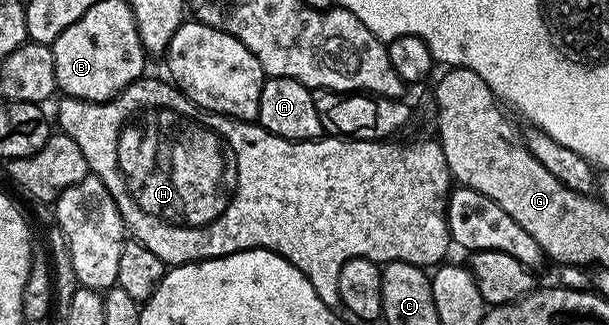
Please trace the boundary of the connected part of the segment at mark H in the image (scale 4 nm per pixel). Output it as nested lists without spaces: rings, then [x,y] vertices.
[[[144,76],[138,78],[133,84],[129,84],[115,98],[110,98],[108,102],[90,102],[89,100],[81,100],[80,98],[60,97],[59,102],[59,122],[57,118],[57,126],[60,131],[75,141],[77,148],[81,148],[81,156],[85,156],[88,171],[94,177],[101,180],[101,184],[105,184],[105,188],[109,188],[109,196],[113,196],[113,200],[117,204],[117,212],[121,212],[121,220],[123,221],[126,233],[130,235],[134,241],[139,242],[145,248],[149,248],[149,252],[153,252],[153,256],[157,256],[168,267],[183,266],[186,262],[200,262],[206,258],[220,258],[226,254],[232,254],[238,250],[276,250],[285,260],[289,260],[289,264],[293,264],[293,268],[297,268],[309,280],[309,284],[313,284],[313,292],[317,292],[317,296],[321,296],[321,300],[325,300],[325,304],[332,308],[340,305],[339,289],[337,288],[337,276],[343,263],[350,258],[367,258],[370,262],[376,264],[386,264],[389,262],[408,262],[414,266],[424,268],[434,267],[436,264],[442,263],[443,258],[447,254],[447,246],[449,247],[449,235],[447,233],[447,195],[453,189],[453,177],[451,170],[447,167],[445,160],[445,152],[439,147],[438,141],[431,142],[395,142],[399,140],[376,140],[374,138],[352,138],[350,136],[324,136],[322,138],[314,138],[313,140],[305,140],[304,142],[290,142],[281,136],[273,136],[273,132],[269,132],[258,121],[241,122],[237,118],[227,118],[224,114],[214,114],[208,110],[203,110],[199,106],[195,106],[189,101],[180,90],[175,89],[170,81],[162,82],[159,78],[150,78]]]

